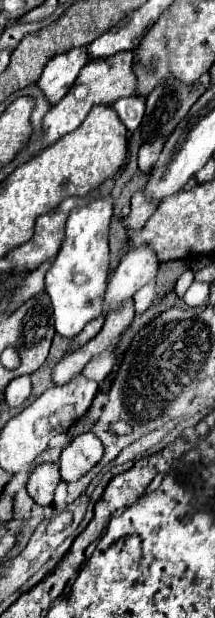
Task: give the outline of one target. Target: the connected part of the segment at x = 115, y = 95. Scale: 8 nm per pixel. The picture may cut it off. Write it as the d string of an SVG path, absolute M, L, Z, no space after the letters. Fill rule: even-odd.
M124 51L118 55L112 55L110 59L92 59L78 75L74 87L68 91L68 95L54 105L48 115L44 117L44 145L56 143L66 133L74 131L90 113L94 105L112 105L120 97L134 95L136 87L136 75L134 75L134 53Z

